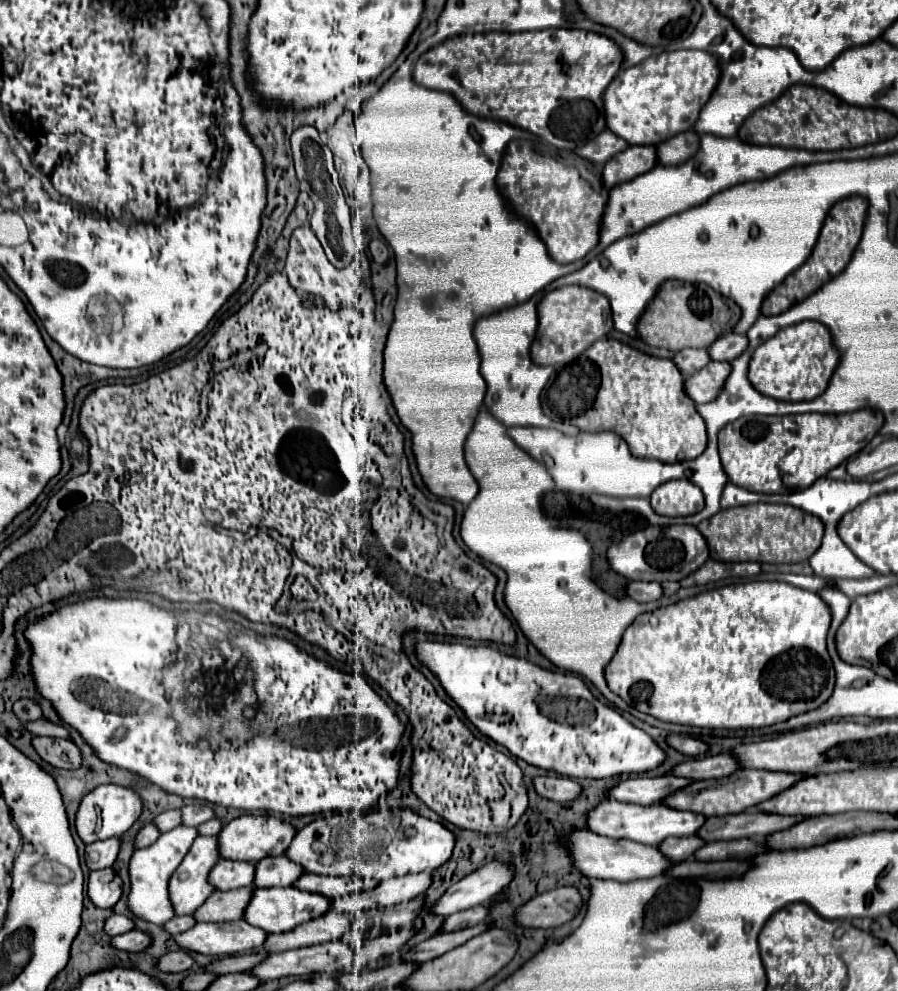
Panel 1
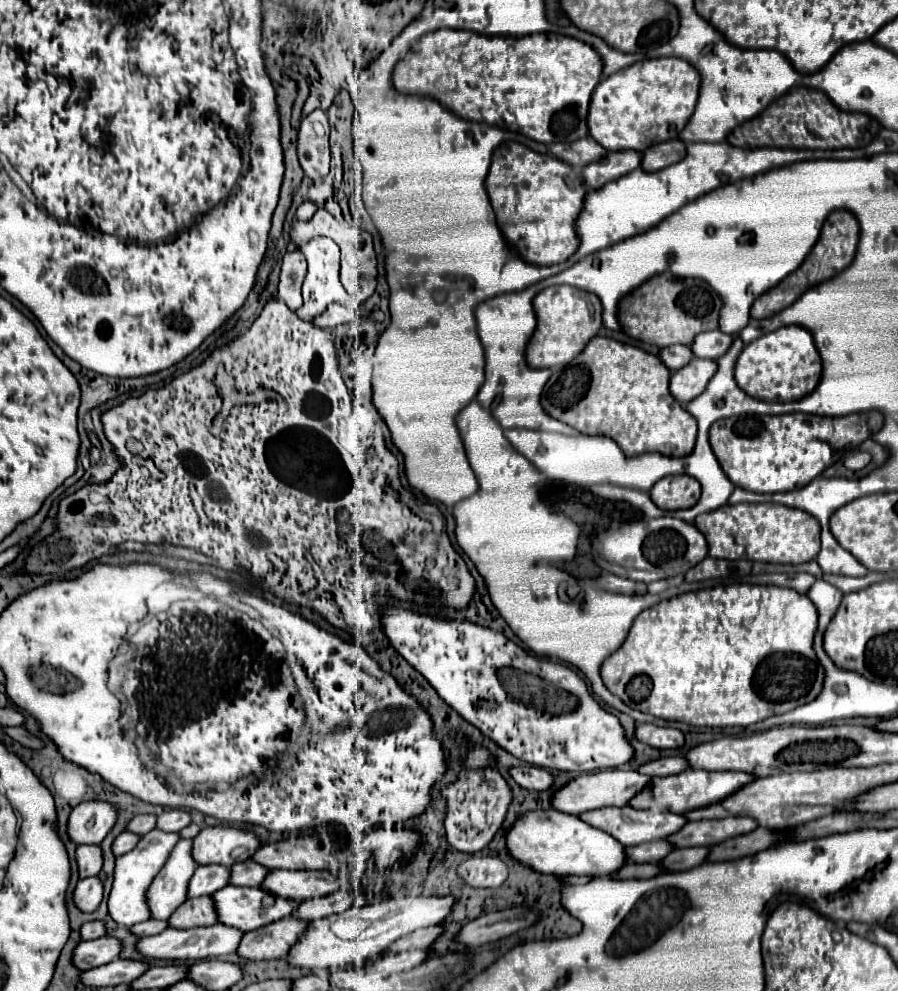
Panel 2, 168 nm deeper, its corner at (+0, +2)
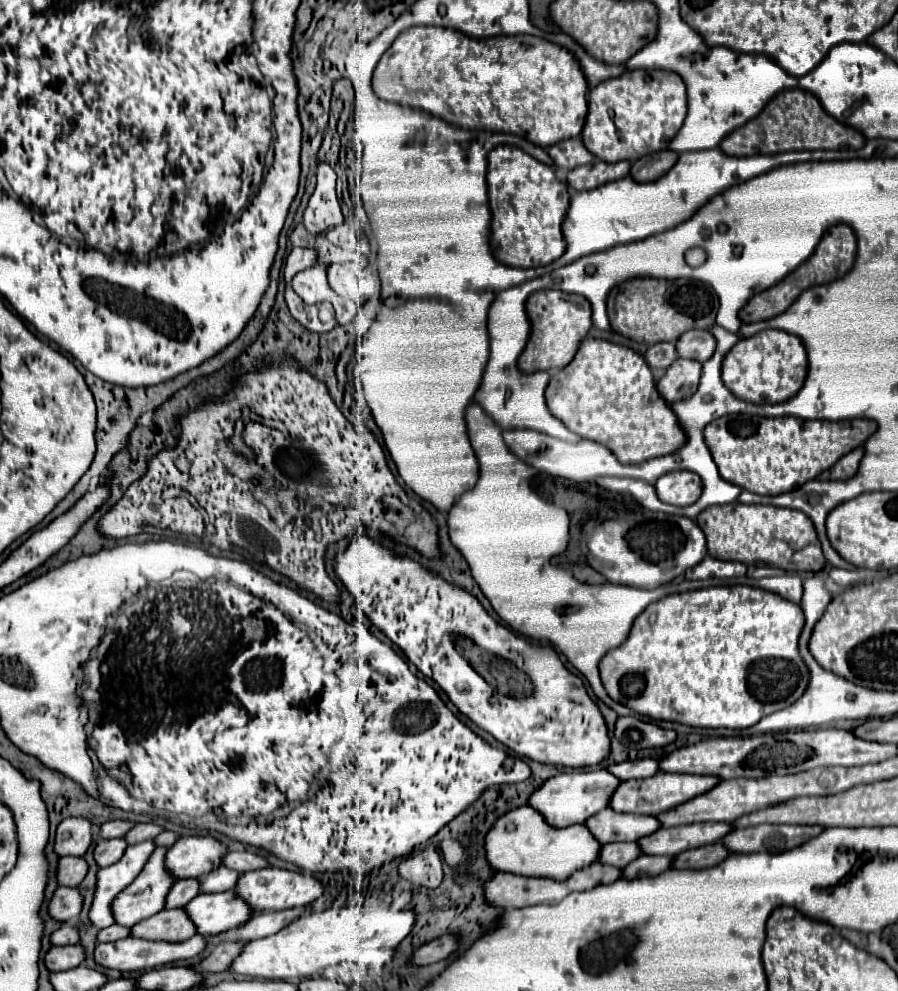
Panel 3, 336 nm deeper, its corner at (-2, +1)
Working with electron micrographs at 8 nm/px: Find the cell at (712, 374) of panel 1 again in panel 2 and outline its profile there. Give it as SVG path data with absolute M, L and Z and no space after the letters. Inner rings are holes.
M695 357L689 365L685 365L685 369L679 369L677 373L673 373L671 377L673 397L681 405L687 405L689 401L693 401L695 397L699 397L705 391L707 383L713 379L715 373L717 373L715 361Z

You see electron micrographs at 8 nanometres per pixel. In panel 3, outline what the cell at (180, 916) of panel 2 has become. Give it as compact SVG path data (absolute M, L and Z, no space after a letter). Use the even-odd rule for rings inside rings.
M183 908L161 910L151 918L131 926L131 936L153 942L185 942L195 934L193 922Z

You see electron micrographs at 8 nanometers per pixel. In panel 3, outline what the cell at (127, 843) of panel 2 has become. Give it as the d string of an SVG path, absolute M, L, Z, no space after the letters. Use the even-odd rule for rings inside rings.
M113 838L113 840L99 840L97 846L95 846L95 862L99 868L105 868L105 866L111 866L115 864L123 852L127 848L127 842L123 838Z

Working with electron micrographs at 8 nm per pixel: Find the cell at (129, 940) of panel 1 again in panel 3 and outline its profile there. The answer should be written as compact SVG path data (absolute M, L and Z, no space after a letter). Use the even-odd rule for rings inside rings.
M59 946L59 948L51 948L45 954L45 966L51 972L71 970L75 966L81 966L83 960L85 960L85 954L81 946Z

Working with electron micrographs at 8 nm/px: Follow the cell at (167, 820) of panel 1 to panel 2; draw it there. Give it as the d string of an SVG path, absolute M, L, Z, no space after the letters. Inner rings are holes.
M137 815L137 817L131 819L131 823L127 825L127 831L145 835L145 833L149 833L149 831L155 829L155 827L157 827L157 815Z

